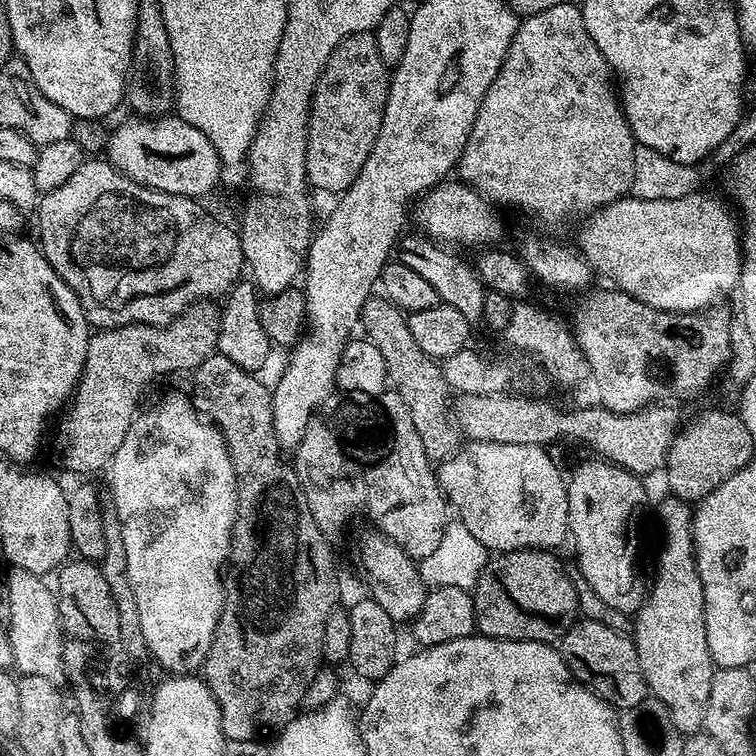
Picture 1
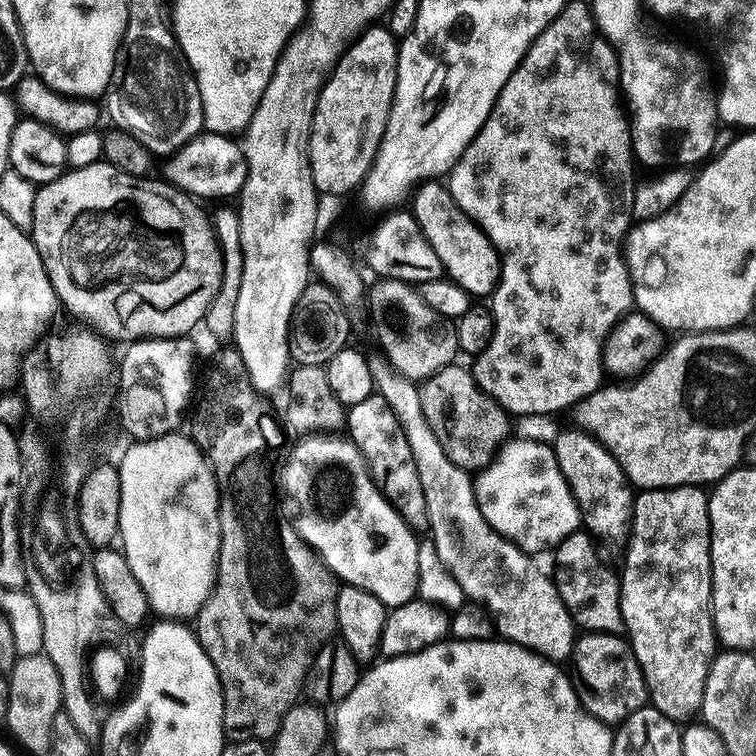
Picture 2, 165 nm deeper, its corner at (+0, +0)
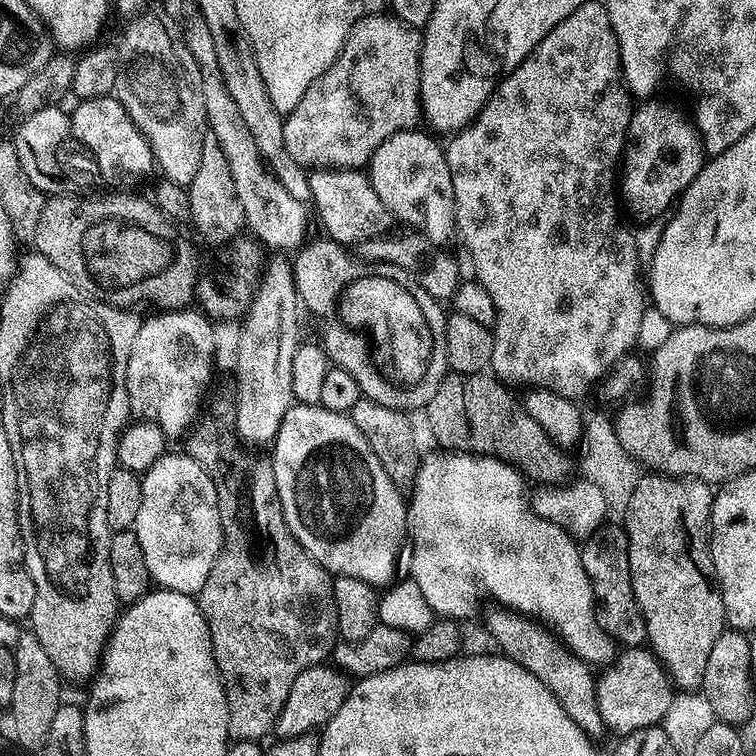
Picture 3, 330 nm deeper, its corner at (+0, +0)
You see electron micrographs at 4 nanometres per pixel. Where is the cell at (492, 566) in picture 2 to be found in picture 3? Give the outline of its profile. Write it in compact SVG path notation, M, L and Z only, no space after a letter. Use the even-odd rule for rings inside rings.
M496 608L496 611L489 614L488 630L500 647L497 649L530 670L534 678L544 683L550 694L558 698L562 710L566 710L566 714L578 722L585 734L593 738L605 735L602 714L598 714L596 709L596 676L593 669L582 658L574 655L555 631L549 630L541 621L506 608Z

